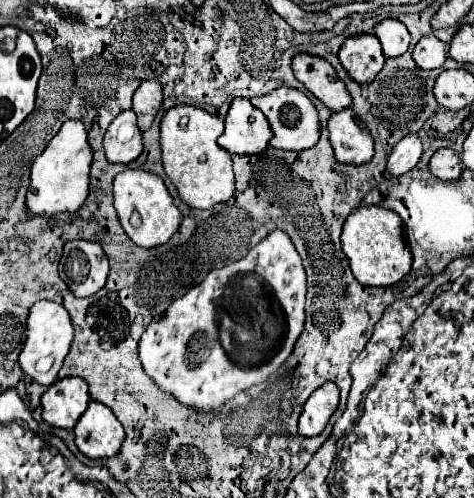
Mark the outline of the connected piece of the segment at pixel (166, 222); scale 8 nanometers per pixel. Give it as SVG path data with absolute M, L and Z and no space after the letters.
M126 169L114 177L114 207L118 211L122 229L138 247L158 247L166 243L176 233L182 221L182 215L174 207L162 179L140 169Z

